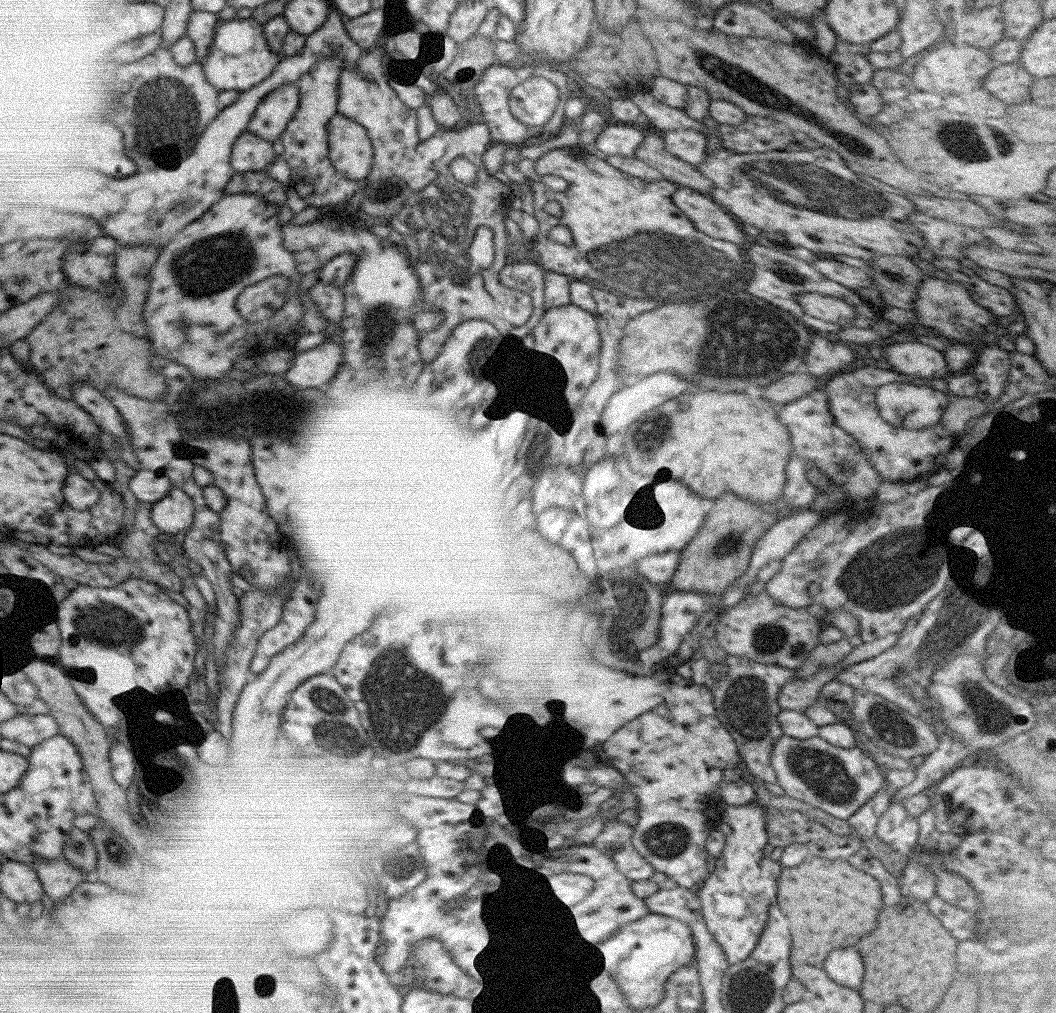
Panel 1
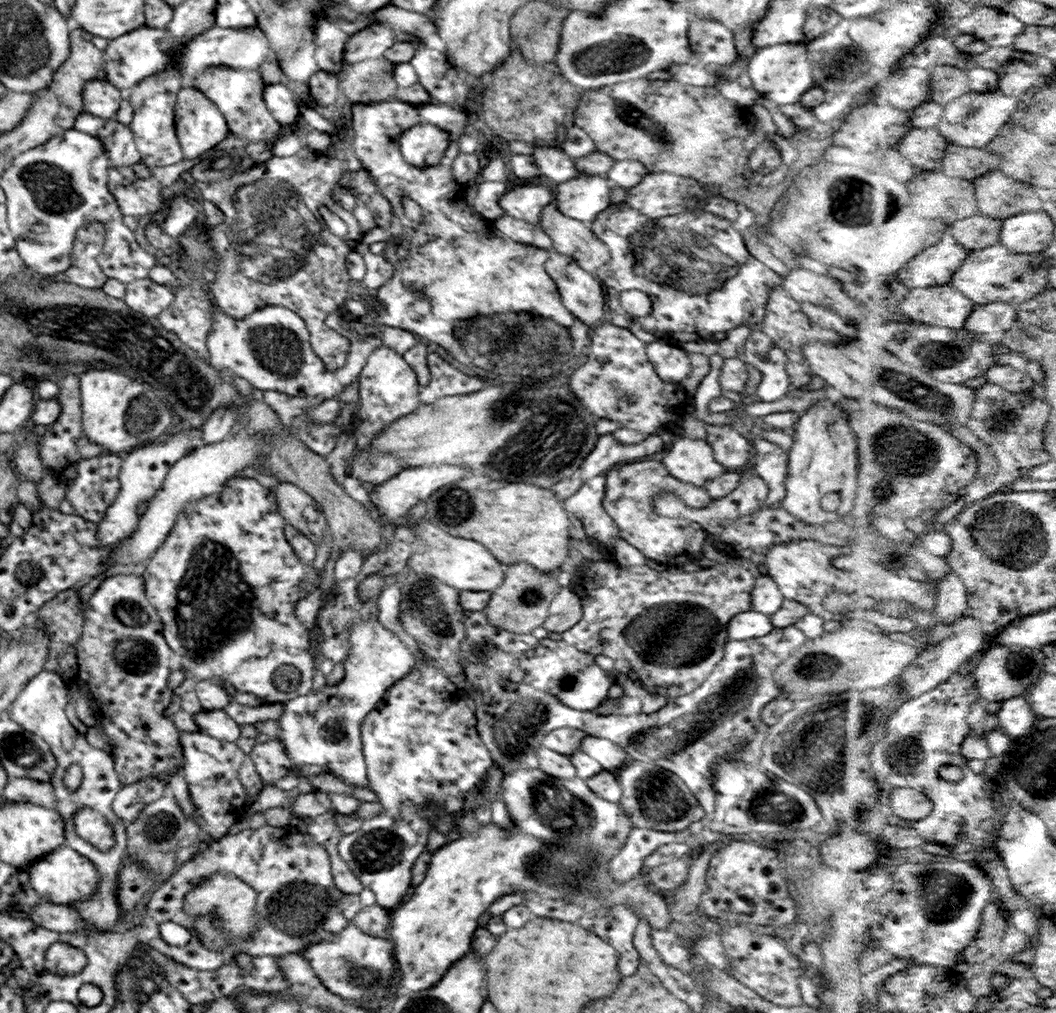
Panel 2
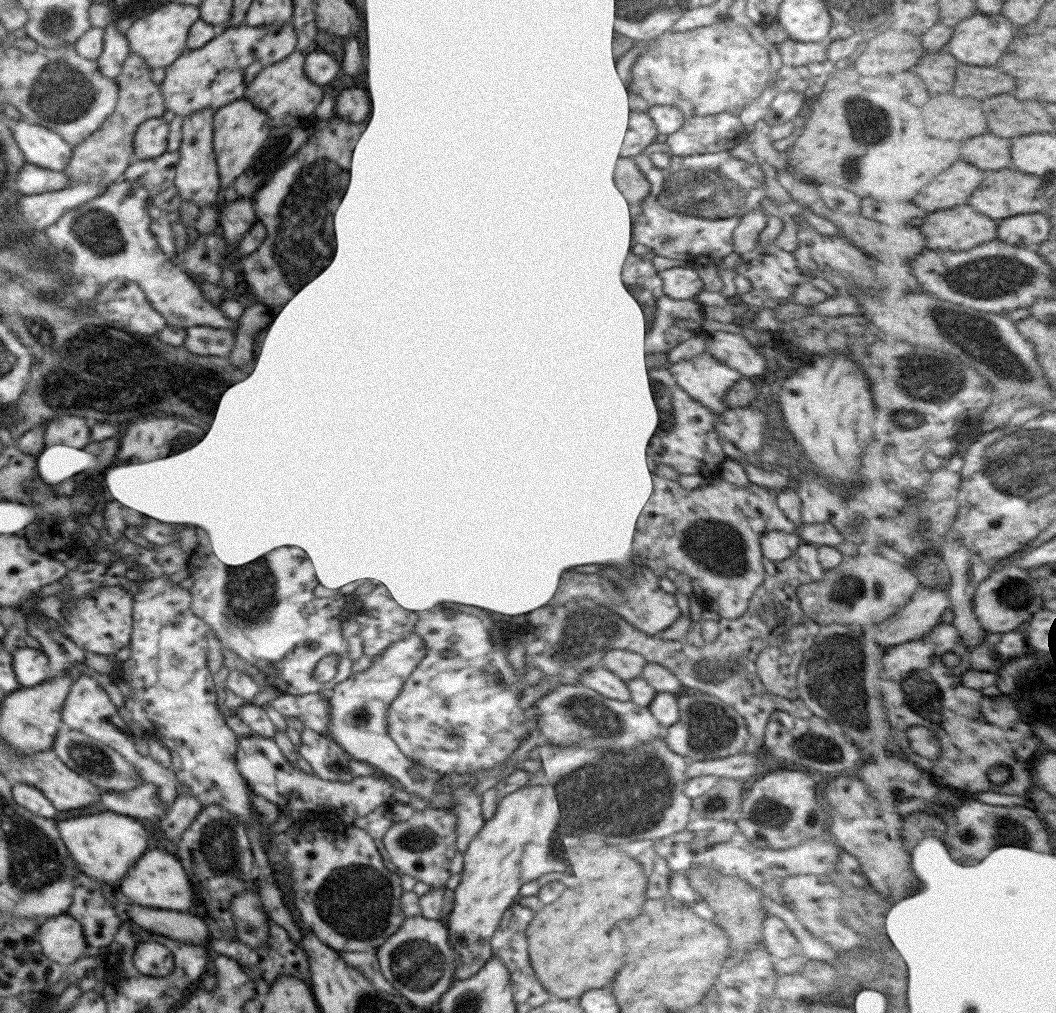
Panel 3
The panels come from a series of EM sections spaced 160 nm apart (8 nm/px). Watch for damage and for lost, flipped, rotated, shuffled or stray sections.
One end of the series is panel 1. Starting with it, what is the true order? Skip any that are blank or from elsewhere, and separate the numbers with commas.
1, 2, 3

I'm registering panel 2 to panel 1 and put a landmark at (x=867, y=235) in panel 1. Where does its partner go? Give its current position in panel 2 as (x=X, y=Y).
(x=707, y=307)

